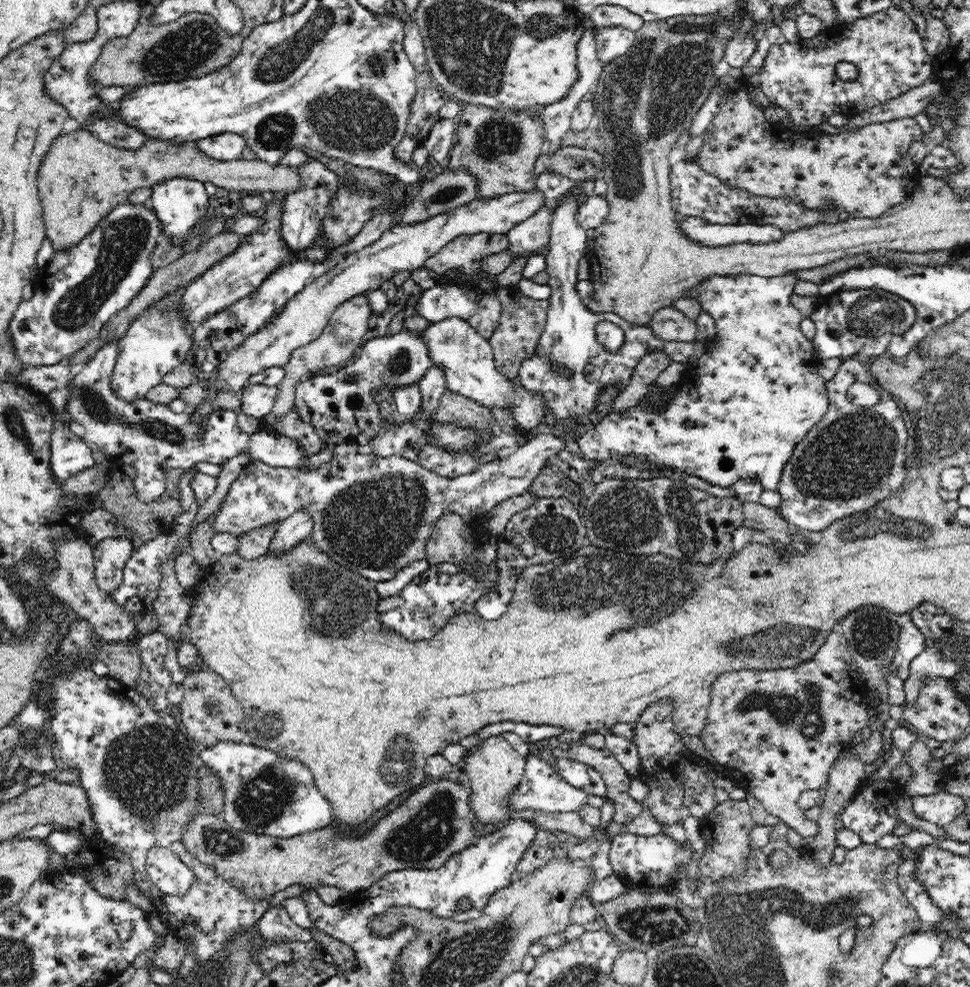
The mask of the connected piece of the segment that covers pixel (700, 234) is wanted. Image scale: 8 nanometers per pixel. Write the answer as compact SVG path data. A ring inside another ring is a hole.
M698 216L678 217L678 228L682 235L704 247L726 247L736 243L777 243L786 234L771 225L712 224Z

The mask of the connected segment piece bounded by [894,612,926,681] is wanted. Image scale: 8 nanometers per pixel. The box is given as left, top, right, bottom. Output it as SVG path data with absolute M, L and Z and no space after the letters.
M908 612L901 614L897 621L900 623L900 634L897 650L894 652L894 661L899 665L897 675L905 681L909 677L911 660L926 648L925 638L920 629L912 624Z

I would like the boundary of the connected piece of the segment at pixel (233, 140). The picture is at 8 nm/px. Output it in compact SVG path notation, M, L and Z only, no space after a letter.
M234 133L202 138L196 141L196 145L202 154L216 161L238 160L242 156L242 150L247 146L242 136Z

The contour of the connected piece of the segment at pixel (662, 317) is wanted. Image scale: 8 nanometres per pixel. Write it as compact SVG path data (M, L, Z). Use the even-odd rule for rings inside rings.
M669 305L658 310L648 326L662 341L686 343L696 339L697 323L688 319L675 306Z

